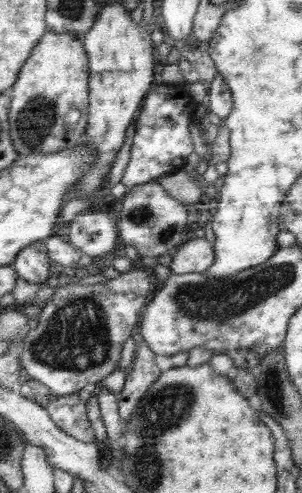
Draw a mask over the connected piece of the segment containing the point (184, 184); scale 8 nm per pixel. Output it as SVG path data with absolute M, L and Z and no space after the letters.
M183 169L174 174L161 175L156 181L170 197L183 203L188 208L204 198L203 192Z

